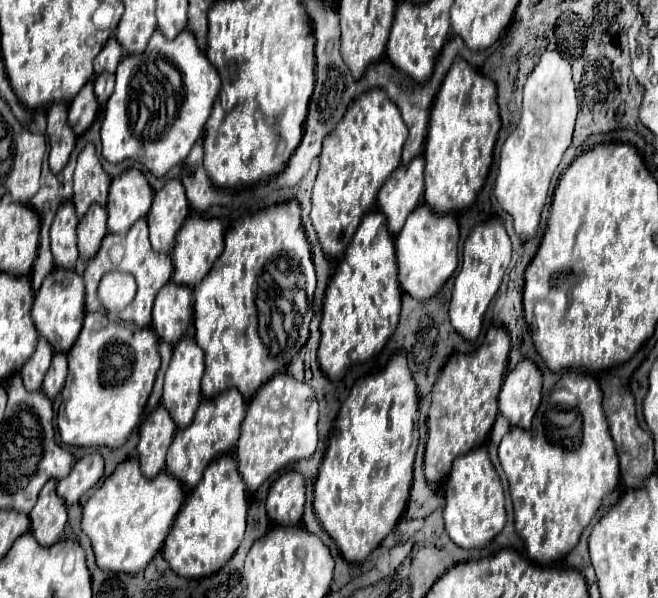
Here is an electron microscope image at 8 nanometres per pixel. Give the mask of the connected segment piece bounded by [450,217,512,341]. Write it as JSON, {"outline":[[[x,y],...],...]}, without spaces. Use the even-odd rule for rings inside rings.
{"outline":[[[498,217],[490,219],[468,235],[464,243],[462,267],[454,279],[452,301],[450,301],[450,323],[464,339],[472,341],[478,337],[482,327],[482,317],[502,283],[504,271],[508,269],[510,259],[512,259],[512,243],[502,219]]]}

